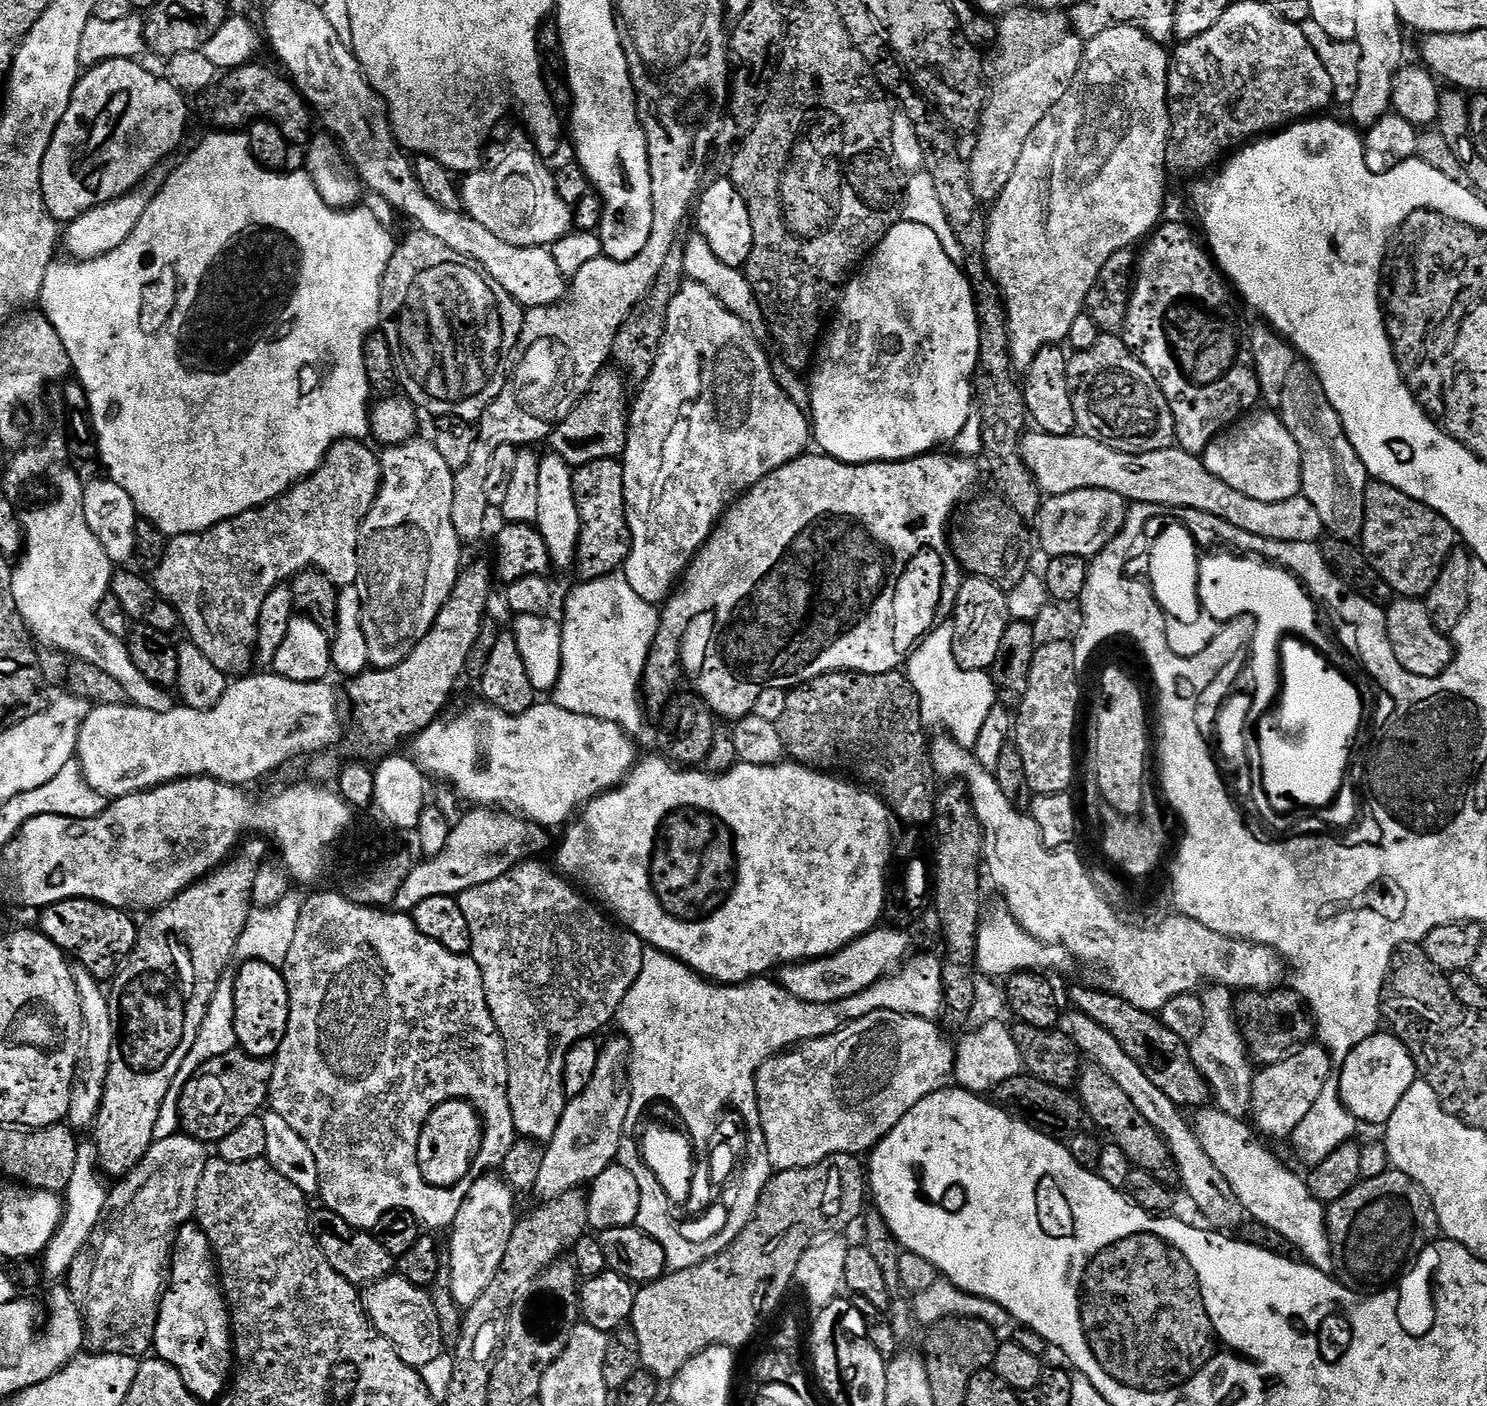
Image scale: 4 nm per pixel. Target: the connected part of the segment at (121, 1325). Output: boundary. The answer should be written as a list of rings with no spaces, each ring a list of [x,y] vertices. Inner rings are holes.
[[[187,1134],[152,1143],[148,1153],[140,1159],[140,1165],[148,1174],[146,1180],[138,1184],[124,1204],[110,1204],[118,1206],[118,1212],[110,1220],[108,1230],[104,1230],[106,1236],[90,1234],[84,1247],[88,1256],[83,1254],[84,1268],[80,1268],[84,1270],[80,1272],[82,1298],[77,1298],[76,1304],[82,1319],[88,1314],[98,1318],[98,1346],[102,1346],[102,1354],[141,1354],[153,1347],[160,1302],[170,1284],[172,1248],[178,1230],[195,1217],[198,1186],[210,1159],[207,1151],[203,1140]],[[92,1290],[98,1290],[96,1302],[100,1308],[92,1306]]]

